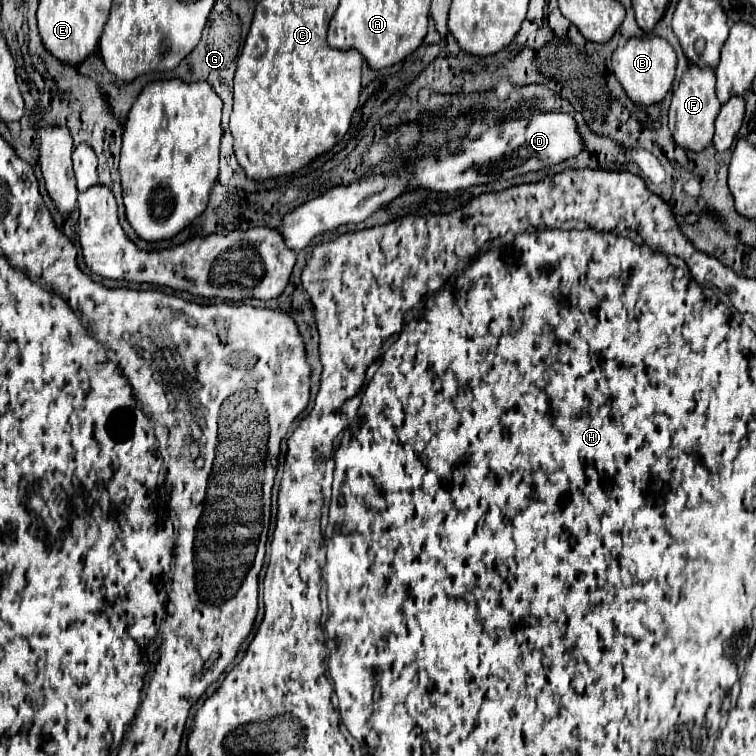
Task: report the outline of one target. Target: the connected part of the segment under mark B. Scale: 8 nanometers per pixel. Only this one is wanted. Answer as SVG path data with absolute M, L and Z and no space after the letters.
M628 38L612 54L612 70L616 80L636 104L648 106L660 102L672 88L676 74L676 52L664 38Z

